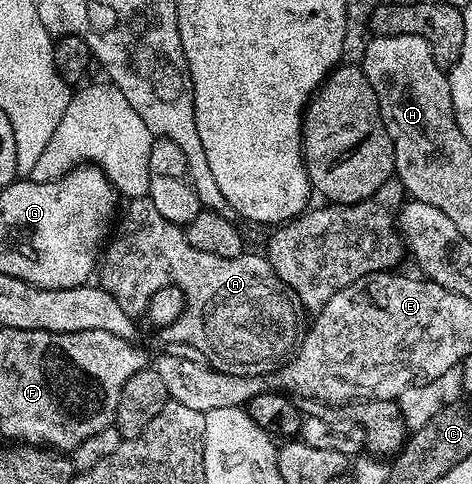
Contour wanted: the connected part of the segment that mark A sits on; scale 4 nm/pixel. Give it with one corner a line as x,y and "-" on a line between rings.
134,198
127,204
130,205
118,229
115,232
113,229
100,260
101,288
120,302
121,309
138,318
141,312
143,315
149,309
150,299
156,290
175,284
186,296
186,309
176,323
165,329
167,341
196,346
196,350
204,354
206,363
221,372
261,376
264,372
275,372
297,352
304,335
304,309
298,295
274,273
265,255
221,257
205,253
192,246
185,231
179,225
168,222
149,198

